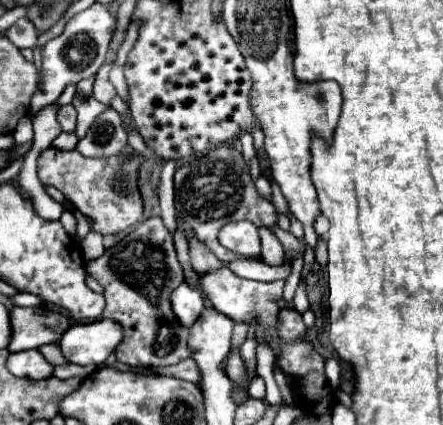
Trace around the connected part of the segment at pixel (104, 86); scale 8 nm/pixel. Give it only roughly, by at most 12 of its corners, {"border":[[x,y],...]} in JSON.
{"border":[[106,63],[94,81],[94,97],[110,105],[116,97],[108,73],[114,67]]}

